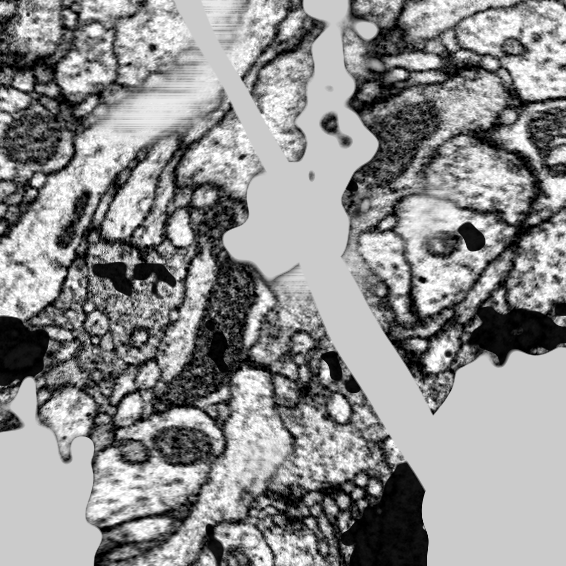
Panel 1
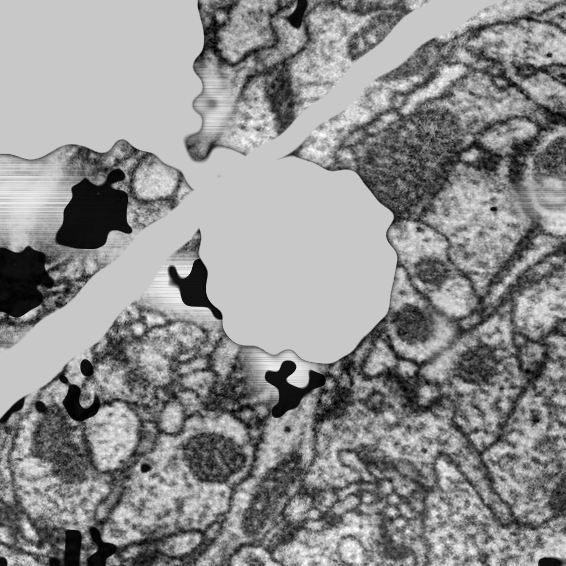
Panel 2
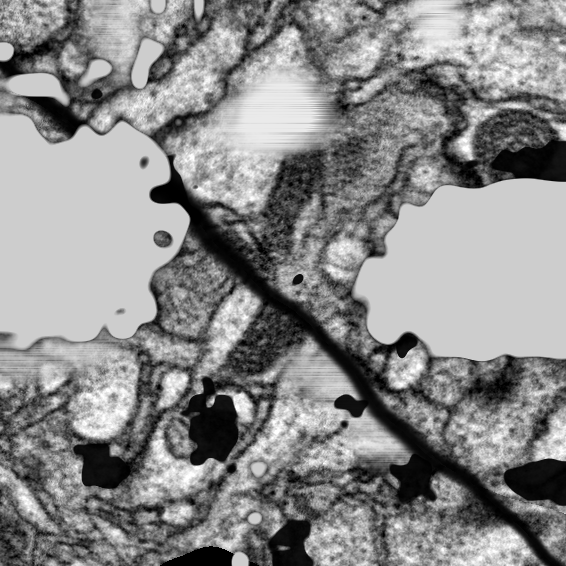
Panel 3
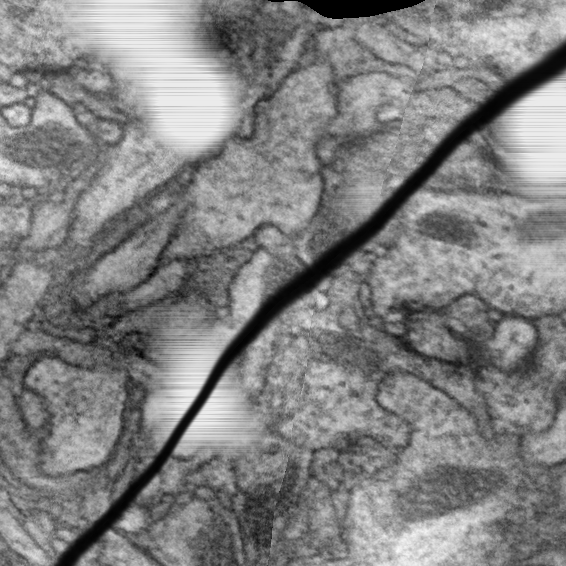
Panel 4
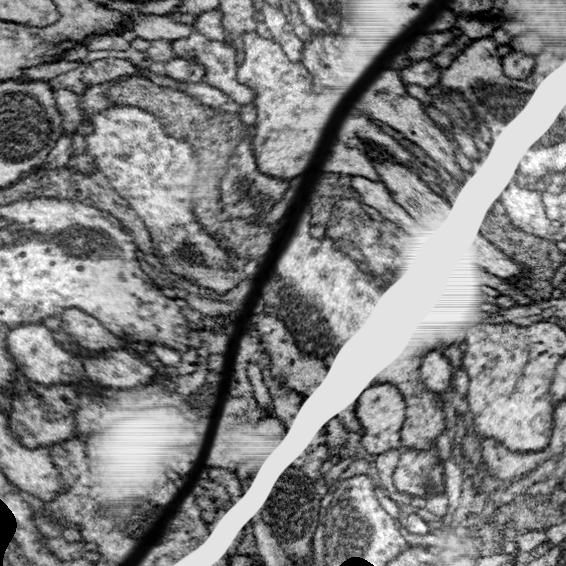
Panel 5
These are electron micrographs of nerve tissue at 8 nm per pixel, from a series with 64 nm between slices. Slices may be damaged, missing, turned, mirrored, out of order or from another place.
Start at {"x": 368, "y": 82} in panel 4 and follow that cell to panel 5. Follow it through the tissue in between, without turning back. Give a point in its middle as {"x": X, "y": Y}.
{"x": 221, "y": 69}

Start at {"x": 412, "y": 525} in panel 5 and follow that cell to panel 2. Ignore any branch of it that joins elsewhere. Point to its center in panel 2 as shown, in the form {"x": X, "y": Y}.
{"x": 184, "y": 544}

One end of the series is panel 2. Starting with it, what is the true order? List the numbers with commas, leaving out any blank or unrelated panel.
2, 1, 3, 4, 5

